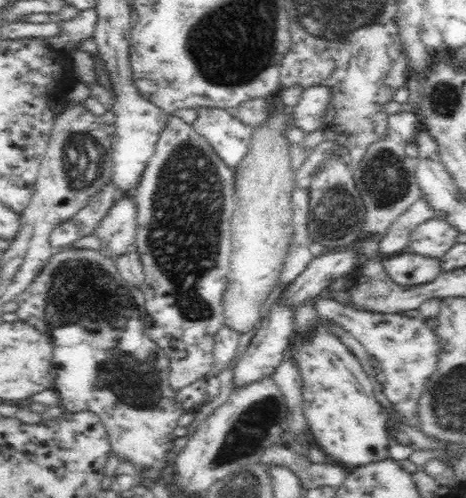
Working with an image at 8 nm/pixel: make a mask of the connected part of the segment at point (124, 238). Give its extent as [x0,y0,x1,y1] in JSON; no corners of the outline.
[94,193,138,259]

